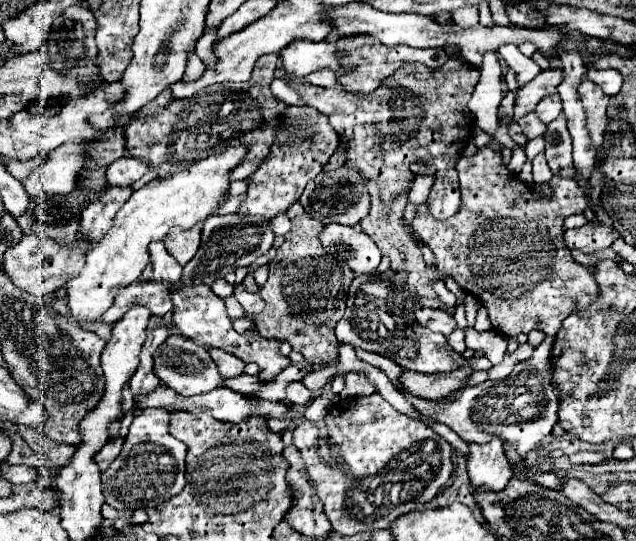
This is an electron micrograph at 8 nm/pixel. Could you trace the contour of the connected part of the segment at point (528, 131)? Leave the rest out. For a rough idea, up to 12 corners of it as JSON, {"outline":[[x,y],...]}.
{"outline":[[534,112],[520,118],[518,124],[528,140],[544,136],[546,126]]}

